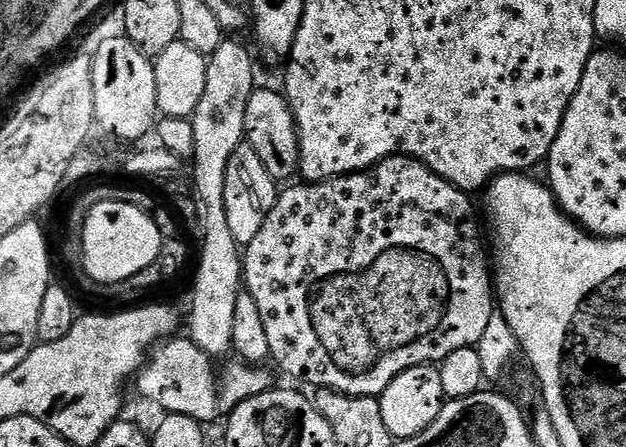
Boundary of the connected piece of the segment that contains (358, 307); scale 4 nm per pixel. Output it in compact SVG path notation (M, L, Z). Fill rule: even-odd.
M392 155L383 161L379 161L370 167L368 171L356 171L354 175L341 175L338 179L328 179L322 183L307 183L304 181L294 182L292 185L278 194L275 205L271 209L271 213L267 213L267 221L263 221L263 226L259 228L259 233L251 242L244 244L243 247L243 287L251 293L251 297L255 297L255 306L259 308L259 313L263 317L263 326L267 333L267 342L271 345L272 362L277 362L276 370L282 371L285 375L290 375L293 379L298 379L301 383L310 383L313 389L318 387L326 387L327 389L335 389L339 393L347 393L348 395L371 395L380 397L387 389L387 385L391 385L391 381L395 381L395 377L399 377L399 373L403 373L412 367L424 367L426 365L440 364L442 359L447 358L451 353L455 353L455 349L463 349L464 347L476 347L479 337L483 337L484 331L487 329L487 321L491 321L491 317L495 314L495 279L491 274L491 255L487 250L487 243L481 240L481 231L483 235L483 227L477 224L477 219L473 216L473 203L468 194L460 191L455 185L451 185L443 177L435 174L426 163L421 163L418 159L412 159L409 155Z

